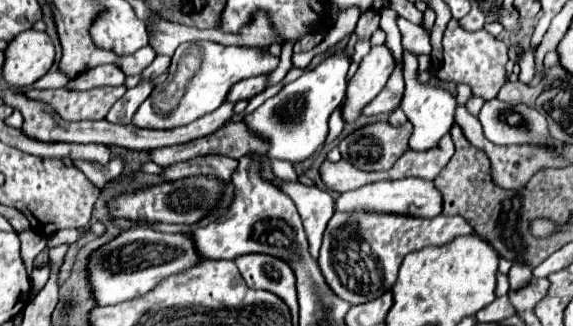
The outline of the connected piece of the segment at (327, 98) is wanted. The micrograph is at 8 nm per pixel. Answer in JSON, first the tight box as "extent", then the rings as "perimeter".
{"extent":[245,49,349,163],"perimeter":[[[337,49],[317,67],[305,71],[297,81],[287,83],[277,97],[267,99],[257,111],[245,115],[245,121],[249,121],[249,129],[257,129],[261,137],[269,137],[269,143],[273,145],[273,149],[269,149],[269,157],[285,159],[289,163],[301,163],[325,143],[327,119],[345,97],[345,77],[349,63],[349,49]]]}

